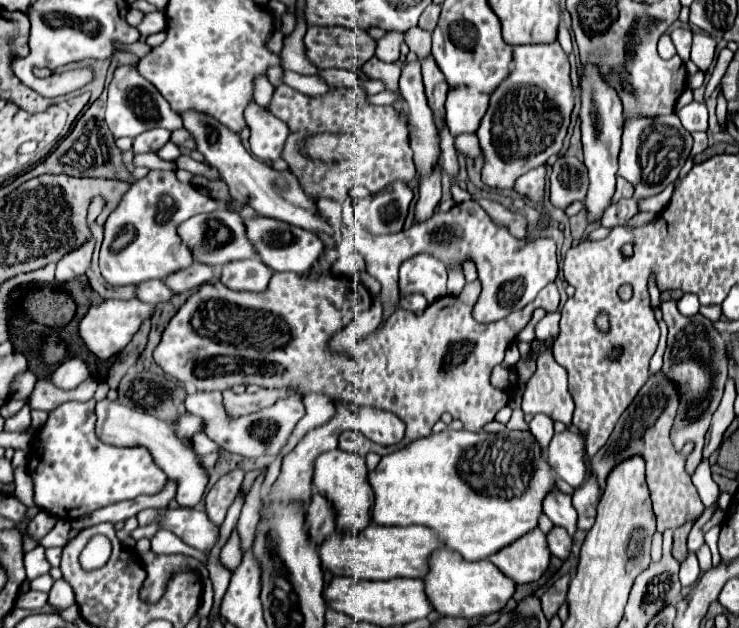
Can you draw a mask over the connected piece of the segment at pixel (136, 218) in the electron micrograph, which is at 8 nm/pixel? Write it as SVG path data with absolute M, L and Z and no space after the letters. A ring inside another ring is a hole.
M153 170L145 178L137 180L131 190L123 196L121 204L109 216L105 224L105 240L99 254L99 266L103 266L103 276L111 278L111 286L127 286L141 284L151 278L167 278L183 268L189 268L193 260L193 252L181 240L177 228L181 222L189 220L195 214L229 210L241 212L245 204L239 200L213 200L203 194L193 184L179 182L175 172Z

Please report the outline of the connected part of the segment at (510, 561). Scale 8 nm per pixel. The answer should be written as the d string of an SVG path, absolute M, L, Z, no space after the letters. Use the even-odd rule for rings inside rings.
M537 528L523 536L523 540L515 540L515 544L503 548L503 552L489 556L489 560L517 584L529 584L539 580L549 568L551 550L547 536Z

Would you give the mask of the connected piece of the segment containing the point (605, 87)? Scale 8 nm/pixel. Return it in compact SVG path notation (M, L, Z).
M597 64L581 66L579 70L579 88L581 88L581 140L585 152L585 166L589 170L589 192L585 198L587 218L595 222L601 218L603 208L611 204L615 192L615 174L617 174L617 156L621 150L621 132L623 132L623 102L615 88L603 82L601 70Z

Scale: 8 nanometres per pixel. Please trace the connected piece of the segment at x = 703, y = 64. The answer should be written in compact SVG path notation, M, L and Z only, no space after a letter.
M695 34L693 36L690 60L696 64L699 70L706 72L712 64L715 56L715 44L717 42L707 34Z

